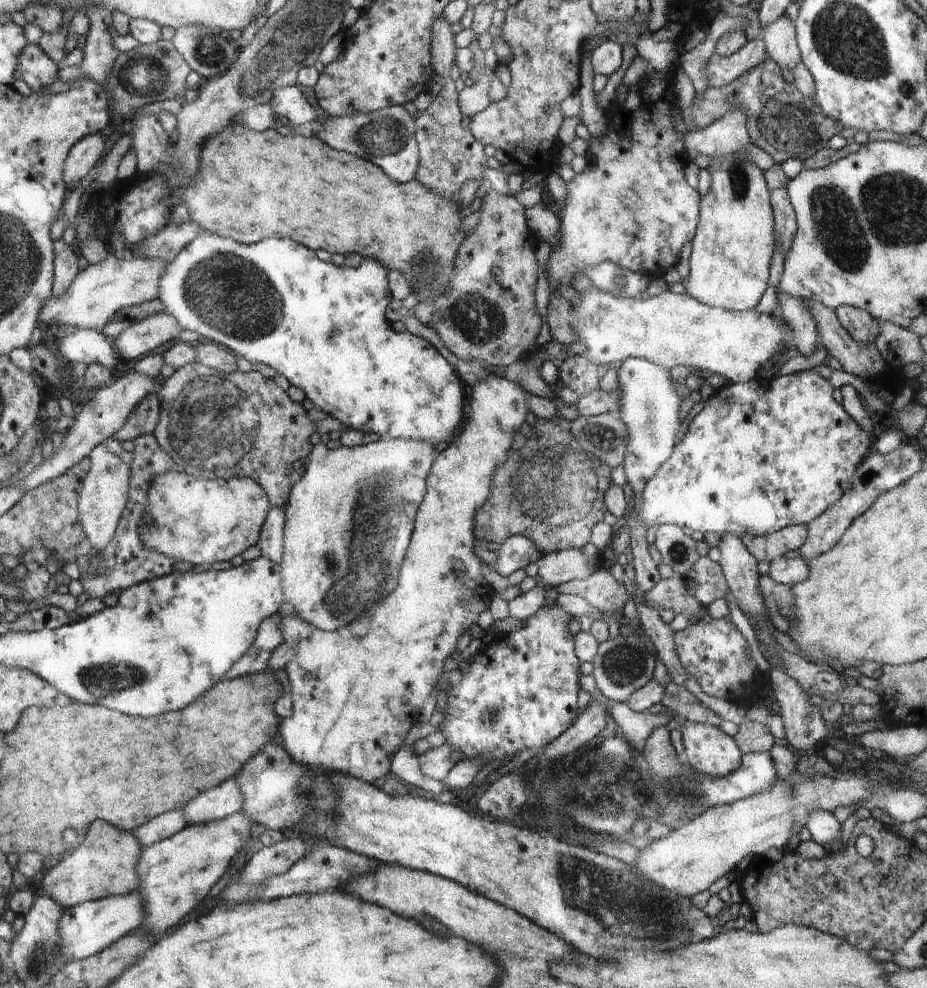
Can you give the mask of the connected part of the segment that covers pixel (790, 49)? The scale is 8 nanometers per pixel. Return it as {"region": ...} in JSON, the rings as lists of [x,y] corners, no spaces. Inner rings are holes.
{"region":[[[782,16],[760,34],[765,42],[768,58],[775,60],[780,67],[793,68],[801,62],[801,54],[795,35],[795,24],[788,16]]]}

